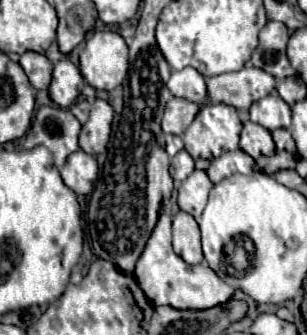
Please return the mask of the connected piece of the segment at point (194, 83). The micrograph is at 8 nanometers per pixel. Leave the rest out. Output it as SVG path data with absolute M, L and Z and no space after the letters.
M184 67L180 71L172 71L172 77L168 81L168 89L170 89L172 95L184 97L184 99L194 101L198 105L202 105L206 101L204 77L192 67Z

